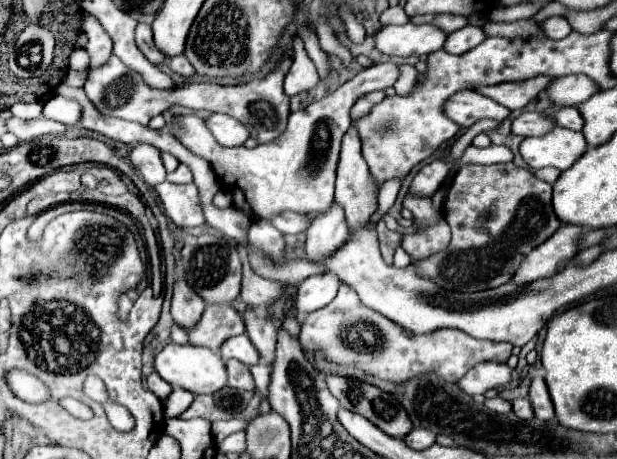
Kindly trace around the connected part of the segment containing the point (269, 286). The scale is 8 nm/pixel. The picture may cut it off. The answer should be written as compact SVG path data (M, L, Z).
M238 247L238 253L240 253L240 259L242 259L242 265L244 265L244 279L242 279L242 293L240 293L240 299L252 307L258 307L258 309L266 309L270 307L282 293L282 289L285 285L278 283L278 281L270 281L270 279L264 279L260 275L256 275L250 265L248 265L248 259L246 259L246 249L244 247Z

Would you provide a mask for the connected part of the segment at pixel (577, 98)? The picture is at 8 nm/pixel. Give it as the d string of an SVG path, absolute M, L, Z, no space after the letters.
M564 75L564 77L552 79L544 91L554 105L564 107L564 105L584 103L598 91L598 85L586 75Z

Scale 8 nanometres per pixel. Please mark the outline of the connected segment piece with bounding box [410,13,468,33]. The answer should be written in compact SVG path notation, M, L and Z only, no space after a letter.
M442 13L442 15L418 15L418 17L412 17L410 21L416 23L416 25L430 23L430 25L434 25L434 27L440 27L440 31L444 31L444 33L452 33L452 31L456 31L456 29L468 25L466 17L448 15L448 13Z

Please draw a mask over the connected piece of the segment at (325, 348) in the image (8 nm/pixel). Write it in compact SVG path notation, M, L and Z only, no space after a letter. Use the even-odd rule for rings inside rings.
M346 283L340 285L338 295L325 307L313 311L304 319L304 327L300 331L300 343L306 351L322 351L330 361L336 363L352 363L364 373L402 383L420 373L438 373L442 379L456 383L460 381L470 367L480 361L498 361L506 363L512 345L482 341L470 337L460 329L442 329L430 331L428 335L412 335L412 331L404 331L404 327L392 323L388 317L364 307Z

